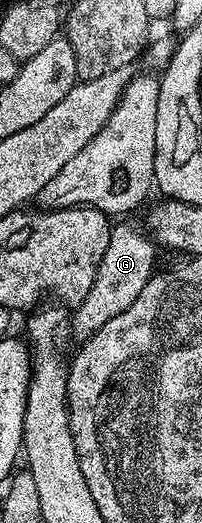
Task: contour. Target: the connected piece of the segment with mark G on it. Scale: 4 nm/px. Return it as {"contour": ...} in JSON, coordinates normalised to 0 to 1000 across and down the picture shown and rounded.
{"contour":[[[619,423],[574,424],[545,440],[530,476],[510,482],[510,499],[490,499],[446,558],[431,568],[411,568],[396,583],[356,589],[351,641],[366,650],[441,648],[490,629],[510,629],[550,606],[589,606],[589,598],[609,598],[609,591],[629,591],[629,583],[649,583],[649,576],[708,560],[708,545],[728,545],[728,537],[767,524],[782,467],[723,444],[718,451],[688,436],[599,424]]]}

